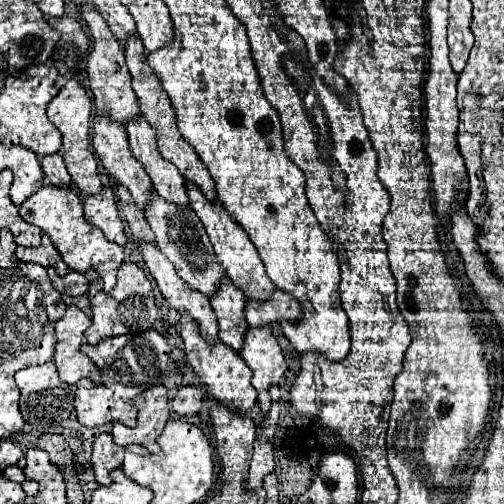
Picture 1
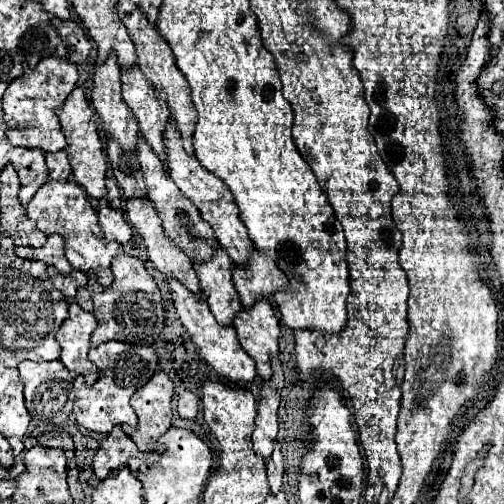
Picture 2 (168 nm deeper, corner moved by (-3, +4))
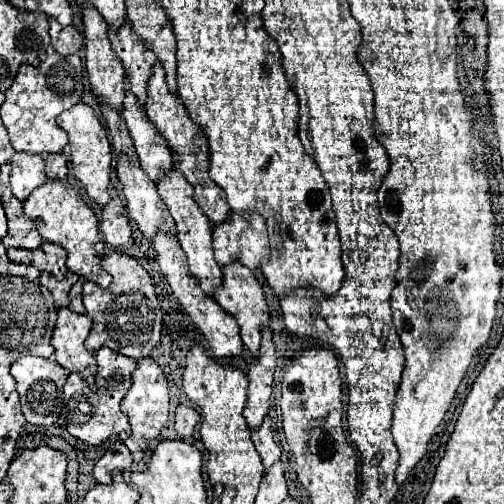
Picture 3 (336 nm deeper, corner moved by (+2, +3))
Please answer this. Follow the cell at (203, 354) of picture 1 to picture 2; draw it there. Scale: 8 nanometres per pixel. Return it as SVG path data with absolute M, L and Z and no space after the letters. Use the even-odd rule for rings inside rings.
M169 279L169 285L171 285L177 315L183 323L183 327L189 331L191 341L193 341L195 351L199 353L199 357L203 357L211 365L211 369L219 375L219 379L225 381L225 383L245 385L245 383L253 381L255 375L257 375L255 361L239 347L239 341L235 337L235 329L219 325L215 321L215 317L211 315L211 309L207 307L207 301L203 297L195 299L195 295L191 295L191 291L187 291L187 287L183 287L177 279Z

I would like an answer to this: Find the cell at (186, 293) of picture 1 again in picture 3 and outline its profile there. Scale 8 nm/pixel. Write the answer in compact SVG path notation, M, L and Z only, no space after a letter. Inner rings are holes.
M120 156L116 164L118 178L122 182L122 192L126 196L128 216L138 224L140 232L146 240L154 238L158 228L166 228L174 232L174 220L164 204L164 200L156 192L156 184L146 176L136 156Z

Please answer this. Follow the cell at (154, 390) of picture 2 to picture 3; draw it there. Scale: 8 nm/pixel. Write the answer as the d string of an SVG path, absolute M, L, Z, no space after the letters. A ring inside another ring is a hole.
M142 358L138 362L138 368L132 372L132 386L122 398L122 412L128 416L128 422L132 426L130 438L124 440L128 446L134 462L140 462L144 456L144 450L148 450L150 442L158 438L160 430L166 426L169 418L169 385L162 368L152 358Z

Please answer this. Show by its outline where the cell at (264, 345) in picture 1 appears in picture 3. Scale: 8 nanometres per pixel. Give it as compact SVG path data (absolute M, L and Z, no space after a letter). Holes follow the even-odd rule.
M238 260L230 262L228 266L222 268L222 284L214 290L214 300L226 310L230 312L238 326L240 326L240 336L242 336L242 342L248 346L250 354L256 356L258 354L258 346L260 346L260 340L262 340L262 334L260 334L260 326L268 322L268 304L264 300L264 292L262 292L262 286L258 284L254 272L242 264L238 264Z

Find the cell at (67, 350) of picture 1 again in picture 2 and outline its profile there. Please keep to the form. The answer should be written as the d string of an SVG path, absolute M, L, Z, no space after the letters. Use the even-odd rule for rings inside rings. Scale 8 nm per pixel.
M71 303L69 317L61 323L57 331L57 341L61 345L61 361L75 375L87 375L95 365L87 359L89 337L97 327L97 319L83 311L77 303Z

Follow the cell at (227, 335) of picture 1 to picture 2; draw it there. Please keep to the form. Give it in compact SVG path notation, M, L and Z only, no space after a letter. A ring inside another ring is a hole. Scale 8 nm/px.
M219 249L215 253L215 259L193 267L201 283L201 293L209 303L209 309L215 315L217 323L221 323L223 327L231 327L235 315L241 311L241 301L235 291L231 275L233 273L231 259L227 259L227 253Z

